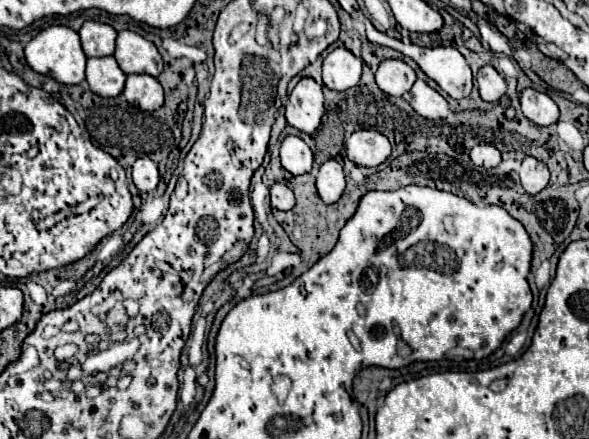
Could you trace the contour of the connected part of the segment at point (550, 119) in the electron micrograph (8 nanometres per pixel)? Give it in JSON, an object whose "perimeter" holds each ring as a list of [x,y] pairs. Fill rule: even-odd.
{"perimeter":[[[524,89],[520,105],[522,105],[522,113],[532,123],[542,125],[542,127],[554,125],[558,121],[558,117],[560,117],[558,105],[546,93],[540,93],[536,89]]]}

